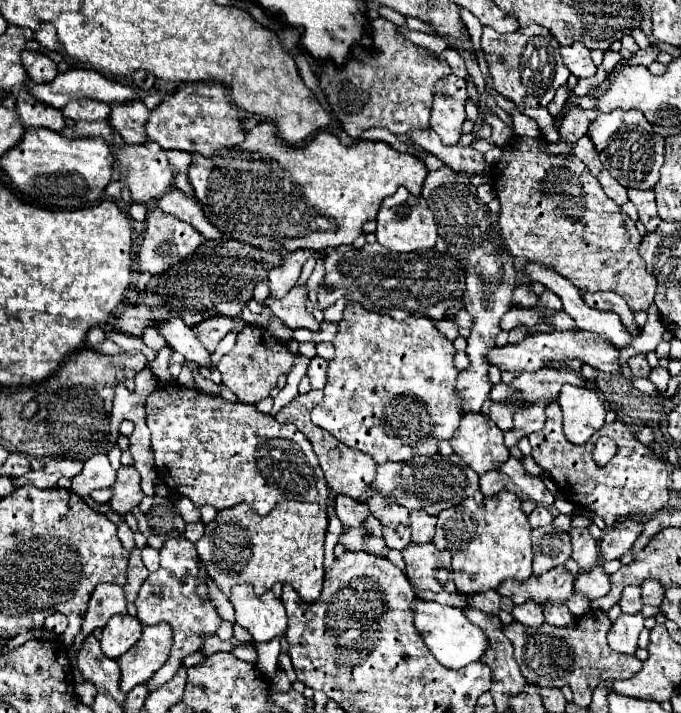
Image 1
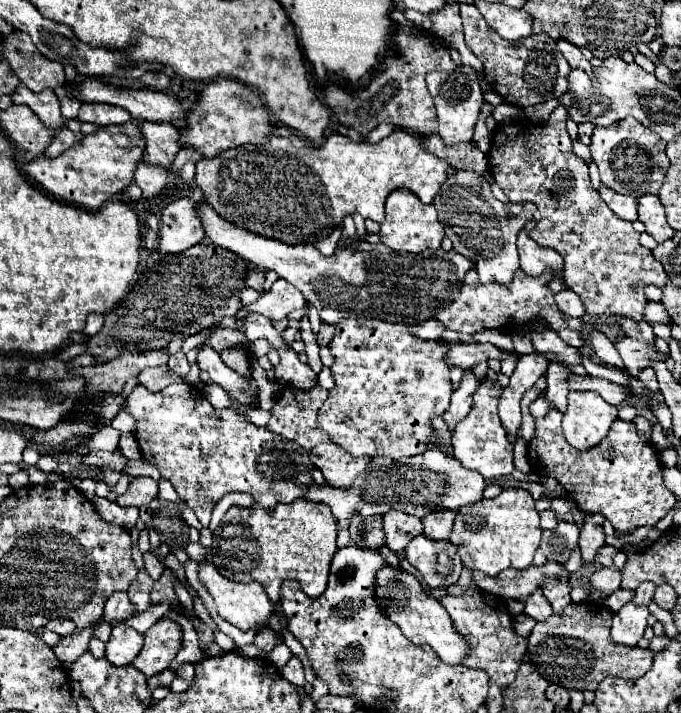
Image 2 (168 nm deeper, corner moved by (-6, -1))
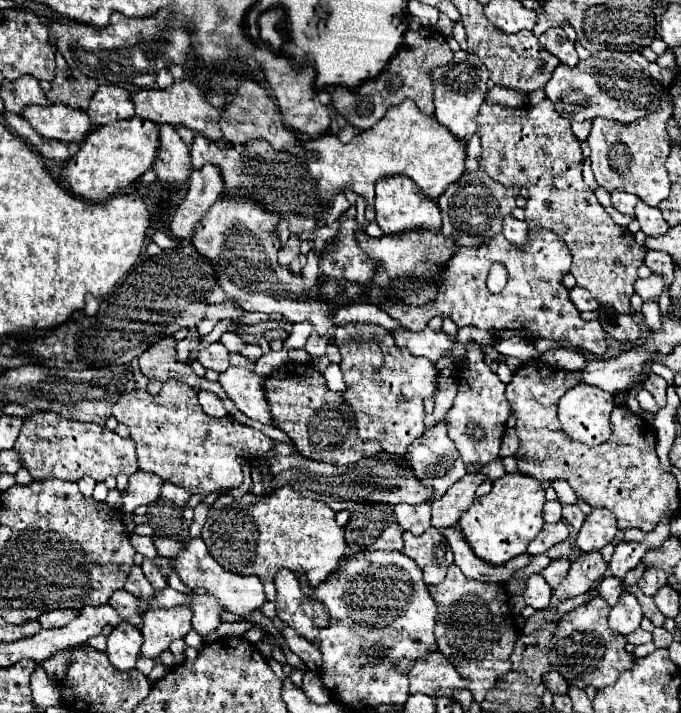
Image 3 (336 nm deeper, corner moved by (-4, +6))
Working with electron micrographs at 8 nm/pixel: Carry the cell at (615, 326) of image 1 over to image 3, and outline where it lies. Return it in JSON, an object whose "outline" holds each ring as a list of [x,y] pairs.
{"outline":[[[505,216],[503,220],[503,236],[515,244],[515,246],[525,246],[529,244],[529,226],[525,220],[517,220],[513,216]]]}

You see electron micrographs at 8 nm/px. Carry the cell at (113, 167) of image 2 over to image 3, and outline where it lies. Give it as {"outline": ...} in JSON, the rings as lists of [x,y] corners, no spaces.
{"outline":[[[139,116],[97,126],[85,136],[77,154],[73,154],[61,166],[61,182],[83,200],[105,202],[115,190],[129,186],[135,178],[151,168],[159,146],[157,136],[157,126],[149,124],[149,120],[143,120]]]}

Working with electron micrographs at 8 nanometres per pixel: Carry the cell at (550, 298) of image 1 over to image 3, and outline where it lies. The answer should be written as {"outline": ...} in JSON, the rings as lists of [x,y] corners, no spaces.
{"outline":[[[581,286],[571,288],[571,290],[569,290],[569,298],[571,298],[571,302],[575,304],[575,308],[577,308],[579,312],[597,310],[597,308],[599,308],[599,302],[597,302],[585,288],[581,288]]]}

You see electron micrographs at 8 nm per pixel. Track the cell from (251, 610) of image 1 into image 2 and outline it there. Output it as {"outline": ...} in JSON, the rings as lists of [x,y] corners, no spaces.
{"outline":[[[207,559],[199,561],[199,581],[201,581],[201,585],[211,593],[211,597],[213,597],[213,601],[215,601],[215,605],[217,605],[217,613],[219,613],[225,621],[229,621],[231,625],[235,625],[235,627],[247,631],[247,629],[255,627],[259,621],[267,621],[267,619],[271,617],[273,603],[269,601],[269,597],[267,597],[267,593],[263,591],[261,583],[255,583],[255,581],[253,581],[253,583],[243,585],[243,583],[229,581],[227,577],[223,577],[223,575],[215,569],[215,565],[213,565],[211,561],[207,561]]]}

